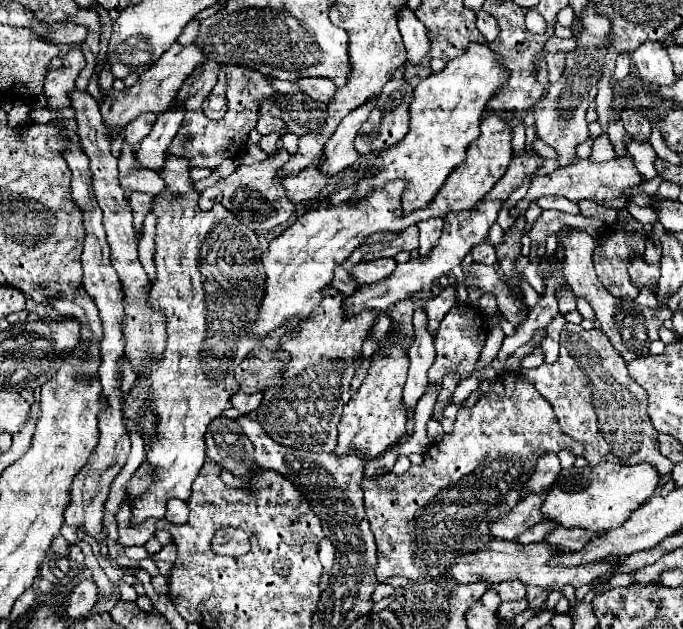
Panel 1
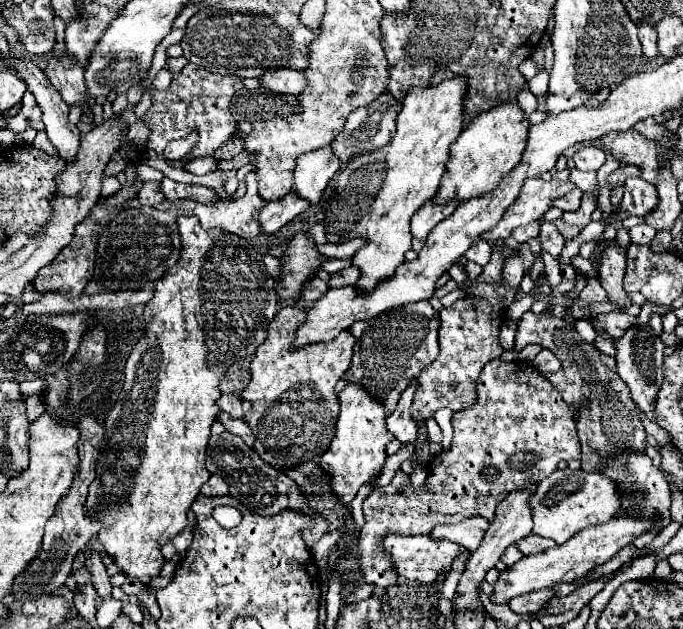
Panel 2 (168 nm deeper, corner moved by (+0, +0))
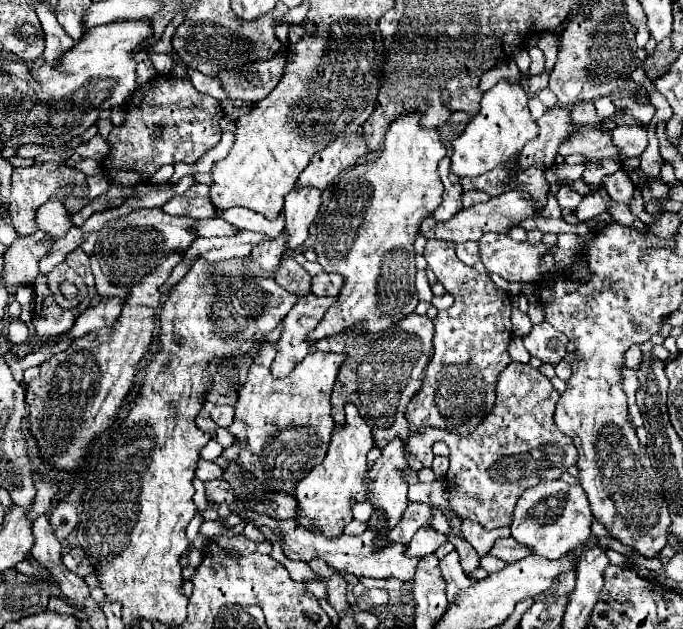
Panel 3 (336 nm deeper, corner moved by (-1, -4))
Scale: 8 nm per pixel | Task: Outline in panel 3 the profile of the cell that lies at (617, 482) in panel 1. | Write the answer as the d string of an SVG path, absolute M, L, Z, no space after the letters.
M550 480L540 482L538 486L526 490L514 508L514 522L512 522L512 538L530 546L534 554L544 558L558 560L560 556L584 546L586 540L592 536L592 522L594 514L590 510L586 492L580 484L566 484L564 480Z

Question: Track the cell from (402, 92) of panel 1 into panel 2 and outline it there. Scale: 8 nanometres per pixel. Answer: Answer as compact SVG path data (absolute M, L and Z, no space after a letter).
M387 92L381 94L371 106L363 106L357 108L353 114L349 114L345 130L341 130L341 134L337 134L337 138L331 142L331 150L337 158L341 158L341 162L349 162L351 158L365 154L369 150L381 148L389 142L389 138L395 134L395 120L397 120L397 112L399 112L399 102L395 98L391 98Z

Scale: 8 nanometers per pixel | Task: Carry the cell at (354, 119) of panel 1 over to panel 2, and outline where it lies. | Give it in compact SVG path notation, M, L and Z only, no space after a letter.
M331 146L303 154L301 158L297 158L291 192L297 198L307 200L309 204L317 204L323 196L327 182L335 176L339 168L341 162L333 156Z

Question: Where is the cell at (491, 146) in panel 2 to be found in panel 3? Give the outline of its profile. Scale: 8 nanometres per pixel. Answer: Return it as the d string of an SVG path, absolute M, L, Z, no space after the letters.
M498 82L484 92L480 106L480 112L470 120L466 130L452 142L450 172L458 178L490 172L492 168L512 160L524 148L524 144L538 136L538 126L528 112L528 96L520 86Z

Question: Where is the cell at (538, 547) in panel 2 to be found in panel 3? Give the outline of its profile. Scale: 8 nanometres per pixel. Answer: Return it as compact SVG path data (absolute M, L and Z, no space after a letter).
M512 536L510 538L498 538L490 550L492 556L496 558L502 558L506 562L516 562L518 558L524 558L524 556L530 556L532 550L526 548L524 544L520 546L520 542L516 542Z

